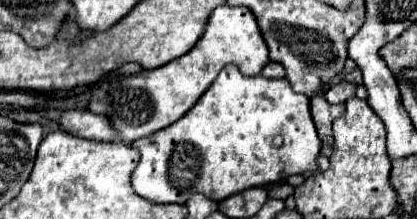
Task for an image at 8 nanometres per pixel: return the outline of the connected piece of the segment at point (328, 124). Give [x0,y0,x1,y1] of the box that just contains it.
[310,95,344,157]

